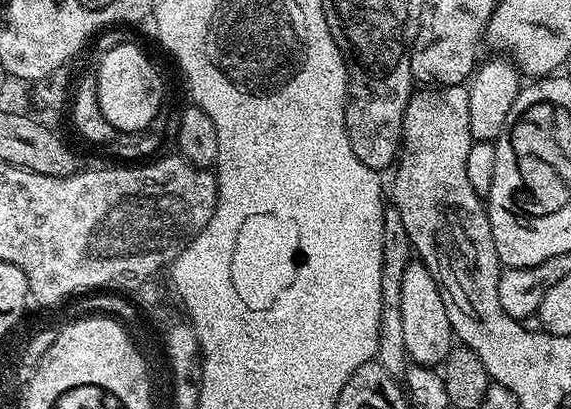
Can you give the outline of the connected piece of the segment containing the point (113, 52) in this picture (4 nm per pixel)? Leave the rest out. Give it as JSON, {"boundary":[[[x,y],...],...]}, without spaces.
{"boundary":[[[115,44],[99,60],[99,68],[94,69],[97,78],[97,102],[101,106],[101,114],[109,121],[109,126],[115,128],[116,133],[136,132],[145,130],[155,116],[160,115],[163,104],[163,80],[155,69],[155,64],[145,56],[135,44]]]}

